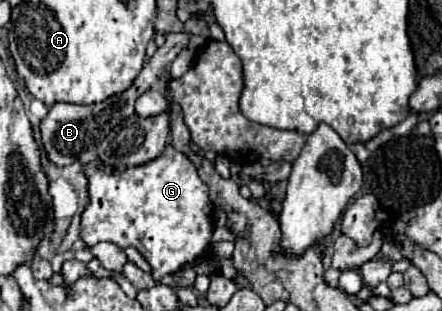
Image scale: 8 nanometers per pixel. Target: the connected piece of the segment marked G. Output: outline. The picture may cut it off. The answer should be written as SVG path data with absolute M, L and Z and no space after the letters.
M166 146L164 152L140 166L112 170L108 172L102 166L102 160L94 158L84 166L84 174L88 178L88 206L82 212L82 230L80 238L92 248L98 242L112 242L122 250L134 246L146 262L152 266L152 276L160 280L166 274L174 274L180 270L182 264L202 258L210 246L210 238L214 232L214 206L208 198L206 184L198 178L194 164L178 152L174 146Z

